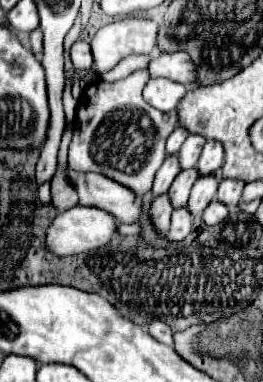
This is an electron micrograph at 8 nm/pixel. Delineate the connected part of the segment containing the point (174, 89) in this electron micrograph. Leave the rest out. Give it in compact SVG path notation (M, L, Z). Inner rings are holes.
M152 78L144 88L144 100L162 112L170 112L178 106L186 92L188 88L184 88L184 84L176 84L168 78Z

